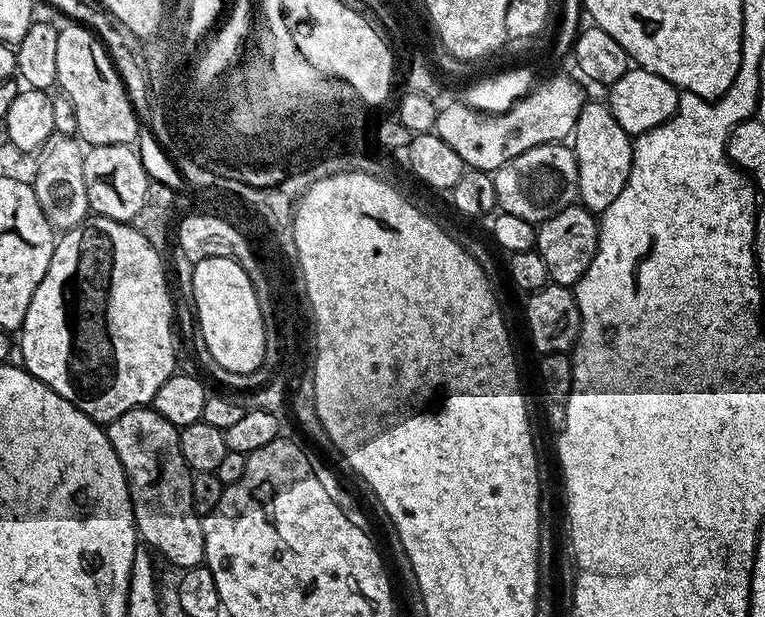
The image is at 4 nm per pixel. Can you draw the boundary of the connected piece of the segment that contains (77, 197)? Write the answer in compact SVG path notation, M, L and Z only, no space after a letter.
M59 135L45 149L45 156L32 177L35 197L38 198L43 213L53 228L62 232L87 219L91 211L89 195L86 194L85 151L85 147L75 137Z

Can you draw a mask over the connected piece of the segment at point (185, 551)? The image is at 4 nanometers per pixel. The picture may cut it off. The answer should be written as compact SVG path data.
M145 406L126 410L126 414L106 425L106 431L128 479L139 539L157 557L165 556L169 565L201 567L204 564L204 525L190 498L194 473L186 466L186 458L182 458L180 429L166 422L155 408Z

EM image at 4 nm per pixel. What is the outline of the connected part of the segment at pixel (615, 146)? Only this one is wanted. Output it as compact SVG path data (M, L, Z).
M585 102L578 114L578 122L574 133L574 151L578 162L578 200L590 211L603 214L622 194L622 186L626 186L626 178L630 178L632 169L632 142L614 114L608 109L607 103L592 104Z

